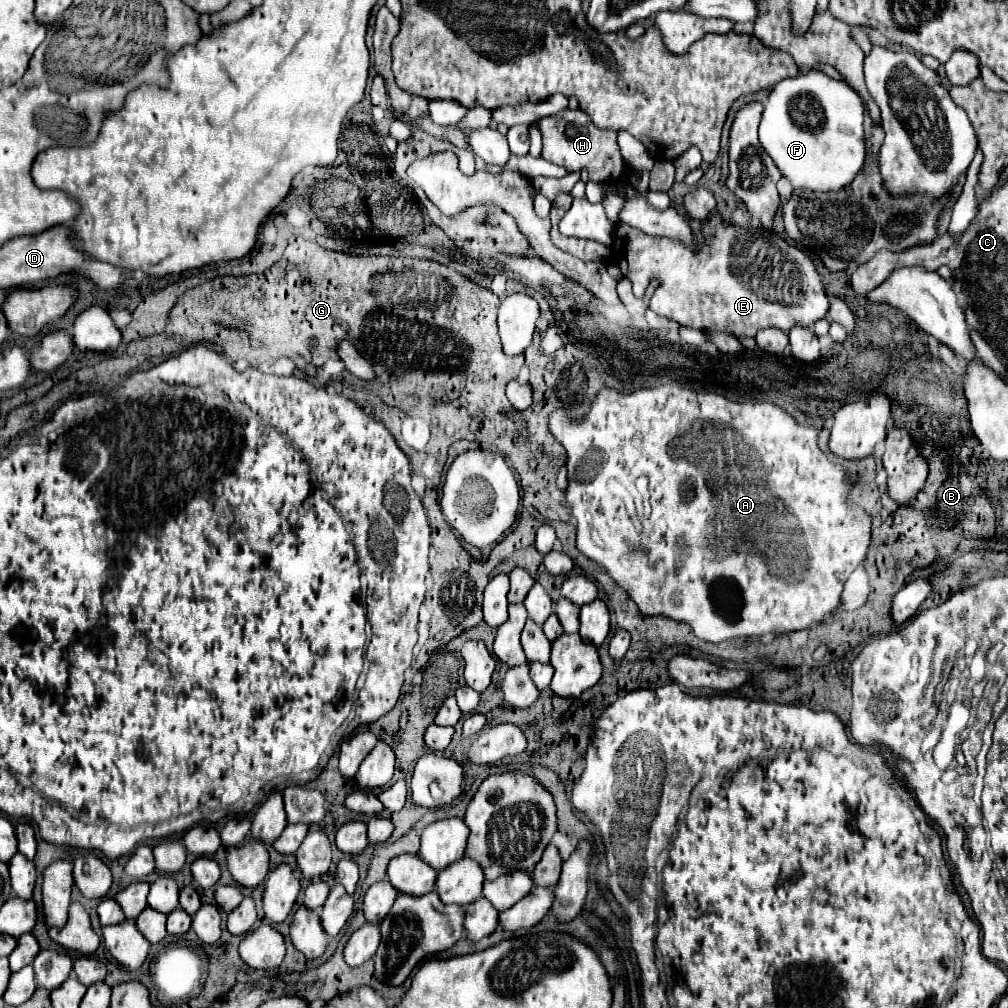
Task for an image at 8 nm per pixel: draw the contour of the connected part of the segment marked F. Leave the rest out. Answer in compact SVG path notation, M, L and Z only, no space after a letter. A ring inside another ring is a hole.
M810 70L808 74L798 74L796 78L784 78L772 88L764 104L760 142L766 154L776 162L780 172L792 182L794 188L812 192L838 192L856 178L866 162L862 98L844 80L834 80L820 70ZM798 96L820 100L826 120L822 128L810 132L794 126L788 110L792 98Z

